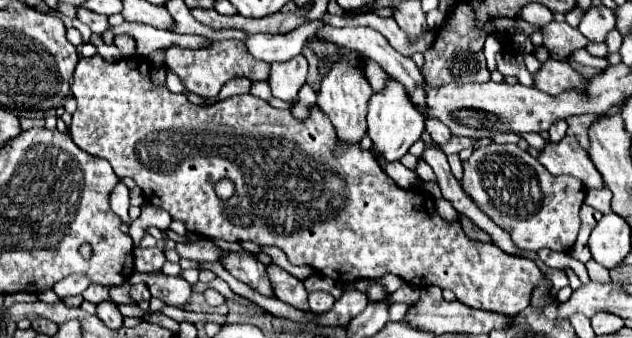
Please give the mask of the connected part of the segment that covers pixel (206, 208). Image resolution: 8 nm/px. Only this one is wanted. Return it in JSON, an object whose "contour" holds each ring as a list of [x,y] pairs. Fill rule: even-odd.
{"contour":[[[100,54],[96,56],[90,56],[90,58],[80,58],[78,66],[76,66],[76,72],[74,72],[74,78],[72,78],[72,94],[78,102],[78,110],[74,112],[72,116],[72,140],[88,154],[92,156],[98,156],[98,158],[104,158],[110,162],[110,166],[114,168],[116,176],[118,178],[124,178],[124,176],[130,176],[144,192],[144,198],[146,202],[154,204],[154,206],[160,206],[164,208],[166,212],[170,212],[170,216],[174,220],[180,220],[184,222],[184,226],[194,232],[196,236],[206,236],[206,238],[220,238],[220,240],[226,240],[226,242],[242,242],[242,240],[250,240],[254,244],[266,244],[266,246],[278,246],[292,264],[296,266],[310,266],[314,268],[316,272],[328,276],[328,278],[334,278],[338,280],[340,284],[348,284],[348,282],[356,282],[356,280],[362,280],[362,278],[382,278],[386,274],[396,274],[400,276],[404,282],[416,286],[416,288],[422,288],[426,284],[434,284],[434,286],[440,286],[440,288],[448,288],[456,294],[456,298],[470,306],[470,308],[482,308],[482,310],[492,310],[492,312],[502,312],[502,314],[518,314],[522,312],[526,306],[530,306],[530,296],[532,296],[532,290],[534,290],[534,284],[546,280],[550,282],[550,276],[544,274],[538,264],[530,258],[524,258],[524,256],[506,256],[506,252],[498,250],[498,246],[494,244],[482,244],[482,242],[476,242],[476,240],[470,240],[464,232],[462,232],[462,224],[460,220],[454,220],[454,222],[448,222],[444,220],[436,208],[434,208],[434,198],[430,198],[426,192],[420,192],[416,188],[400,188],[382,168],[380,164],[376,162],[374,154],[370,150],[364,150],[358,144],[346,144],[342,140],[338,140],[336,132],[334,132],[334,126],[330,124],[330,118],[318,108],[318,106],[310,106],[308,108],[308,118],[304,120],[298,120],[292,116],[290,110],[278,110],[278,108],[272,108],[268,102],[252,96],[252,94],[240,94],[240,96],[230,96],[226,100],[220,100],[212,106],[196,106],[192,104],[186,94],[172,94],[166,84],[162,86],[156,86],[150,78],[152,74],[152,66],[146,62],[146,58],[142,56],[134,56],[134,58],[120,58],[116,62],[106,62]],[[196,140],[208,140],[206,144],[194,144]],[[232,148],[234,148],[234,156],[242,156],[242,168],[236,164],[236,158],[232,156]],[[222,178],[230,178],[234,182],[234,196],[228,198],[228,200],[222,200],[218,194],[216,194],[216,184],[222,180]]]}

